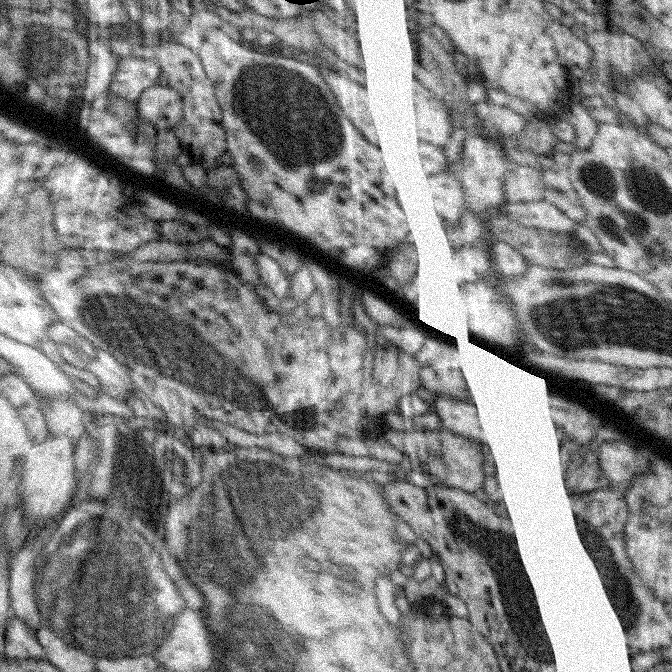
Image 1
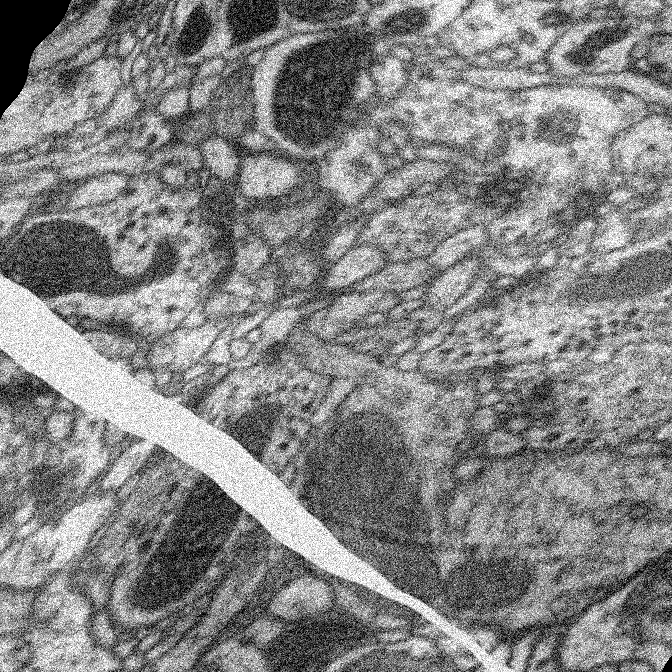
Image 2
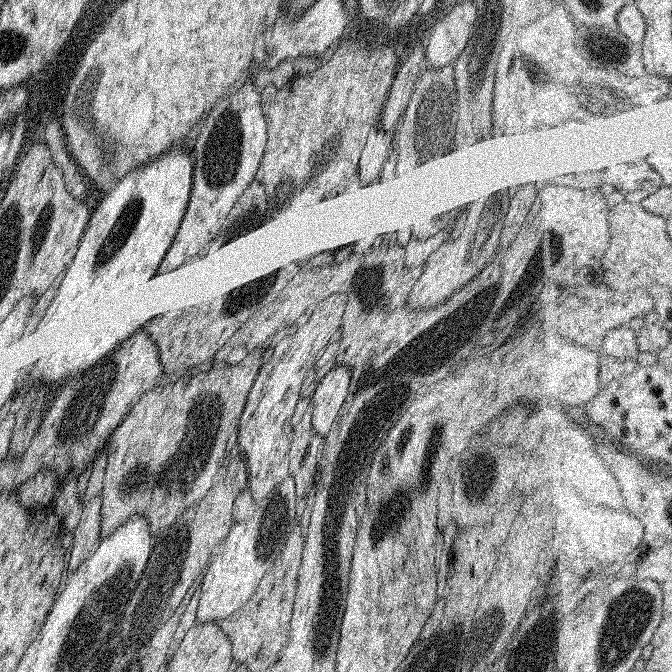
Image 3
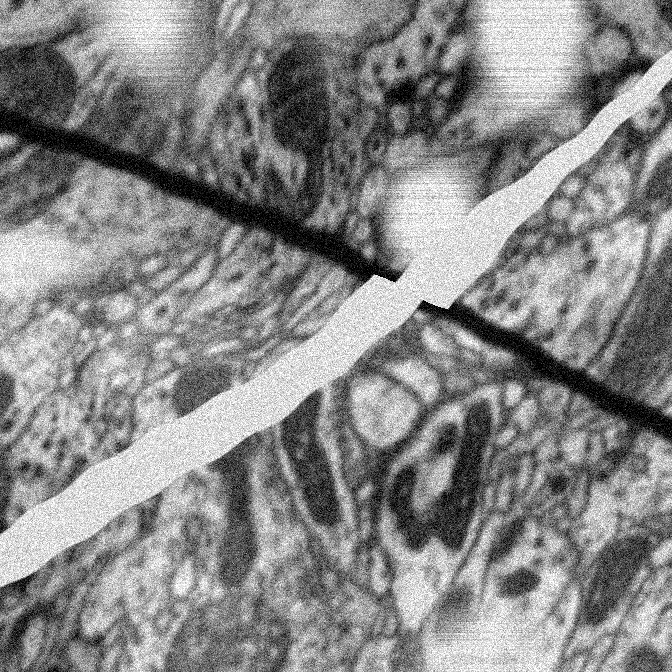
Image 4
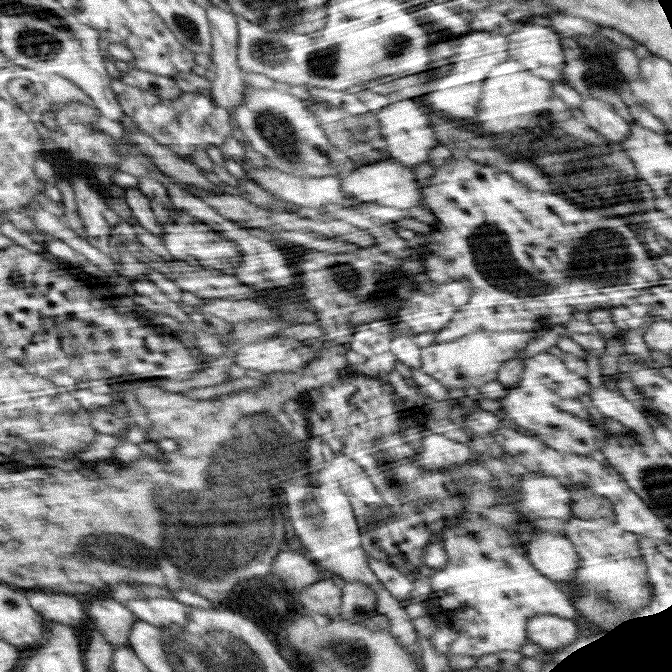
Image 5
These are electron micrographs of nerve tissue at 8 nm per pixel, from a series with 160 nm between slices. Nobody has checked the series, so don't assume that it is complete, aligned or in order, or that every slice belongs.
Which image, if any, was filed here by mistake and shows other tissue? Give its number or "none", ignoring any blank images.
3

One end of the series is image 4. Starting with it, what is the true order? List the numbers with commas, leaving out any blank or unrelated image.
4, 1, 2, 5

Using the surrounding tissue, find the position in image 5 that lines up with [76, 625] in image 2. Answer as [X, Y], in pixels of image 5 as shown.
[463, 540]

